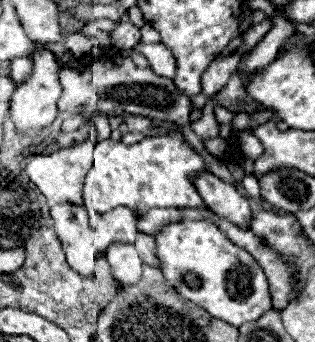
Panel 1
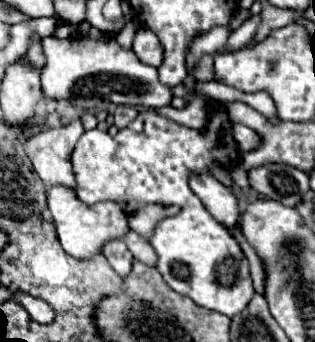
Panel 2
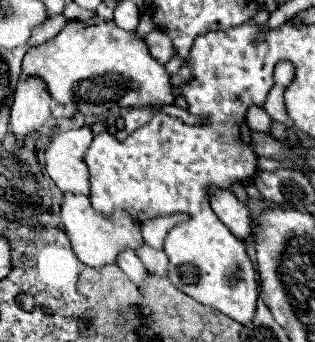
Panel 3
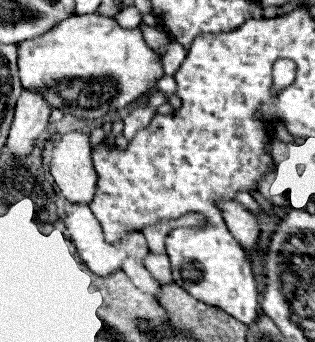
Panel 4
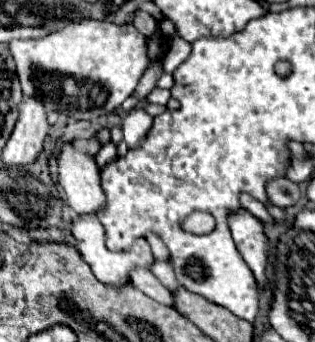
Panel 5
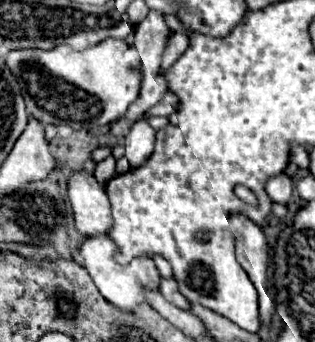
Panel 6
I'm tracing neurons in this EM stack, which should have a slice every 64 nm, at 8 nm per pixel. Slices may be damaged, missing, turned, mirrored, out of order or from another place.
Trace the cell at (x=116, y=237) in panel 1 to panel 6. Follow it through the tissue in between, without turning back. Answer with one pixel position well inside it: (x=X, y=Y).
(x=125, y=286)

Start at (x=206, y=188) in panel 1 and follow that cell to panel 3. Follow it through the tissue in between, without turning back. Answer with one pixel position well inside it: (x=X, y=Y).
(x=234, y=214)

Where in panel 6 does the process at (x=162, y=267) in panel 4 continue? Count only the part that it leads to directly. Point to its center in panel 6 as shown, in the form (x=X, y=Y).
(x=169, y=289)

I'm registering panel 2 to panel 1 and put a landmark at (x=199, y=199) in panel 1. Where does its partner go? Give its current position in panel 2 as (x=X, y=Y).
(x=187, y=189)

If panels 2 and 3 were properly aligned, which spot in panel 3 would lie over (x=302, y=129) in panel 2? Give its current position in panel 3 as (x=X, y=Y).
(x=313, y=136)

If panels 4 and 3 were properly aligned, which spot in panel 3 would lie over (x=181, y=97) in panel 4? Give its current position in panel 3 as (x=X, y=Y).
(x=181, y=97)

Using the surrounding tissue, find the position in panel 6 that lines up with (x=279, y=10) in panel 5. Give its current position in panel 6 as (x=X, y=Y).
(x=273, y=4)

